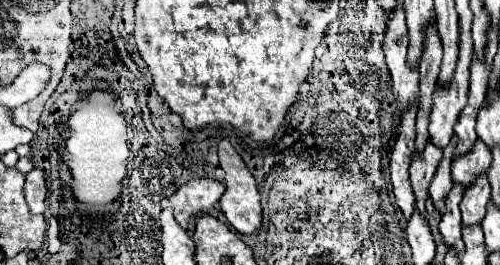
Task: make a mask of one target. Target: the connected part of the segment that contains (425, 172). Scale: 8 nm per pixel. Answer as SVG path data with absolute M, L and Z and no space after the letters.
M427 141L425 149L421 153L413 153L413 163L411 163L411 183L413 183L413 191L417 197L417 209L421 211L421 215L425 215L425 199L429 193L429 185L431 179L437 171L439 159L441 159L441 149L437 149L437 145L433 145L431 141Z

